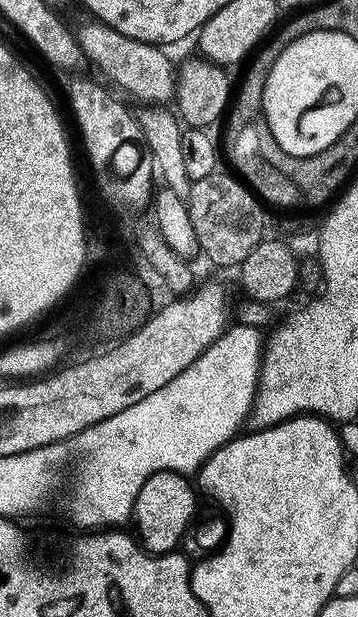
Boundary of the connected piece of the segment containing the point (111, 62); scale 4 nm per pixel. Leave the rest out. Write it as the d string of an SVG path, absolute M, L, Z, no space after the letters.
M90 22L77 32L77 38L87 55L88 64L92 68L95 66L112 88L120 87L129 98L152 108L162 108L176 102L177 67L171 64L170 57L166 55L168 52L162 46L131 40L103 22Z

